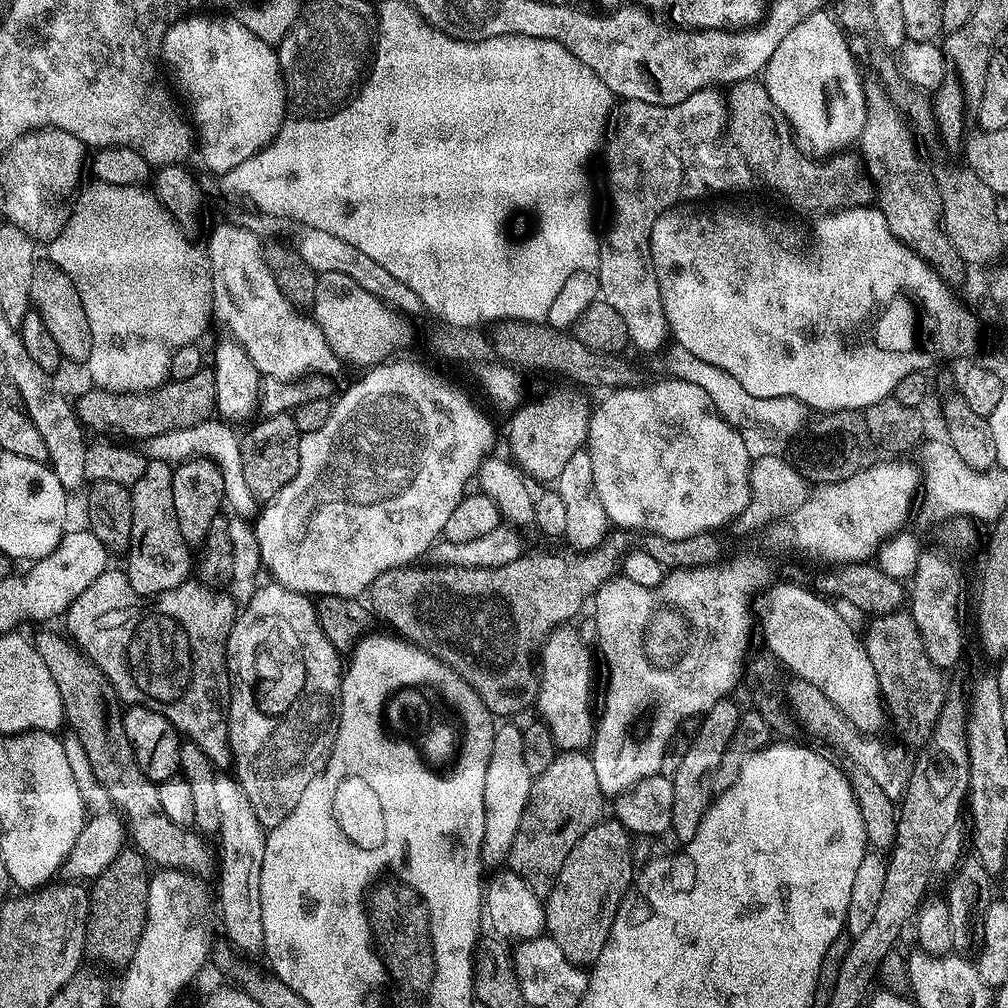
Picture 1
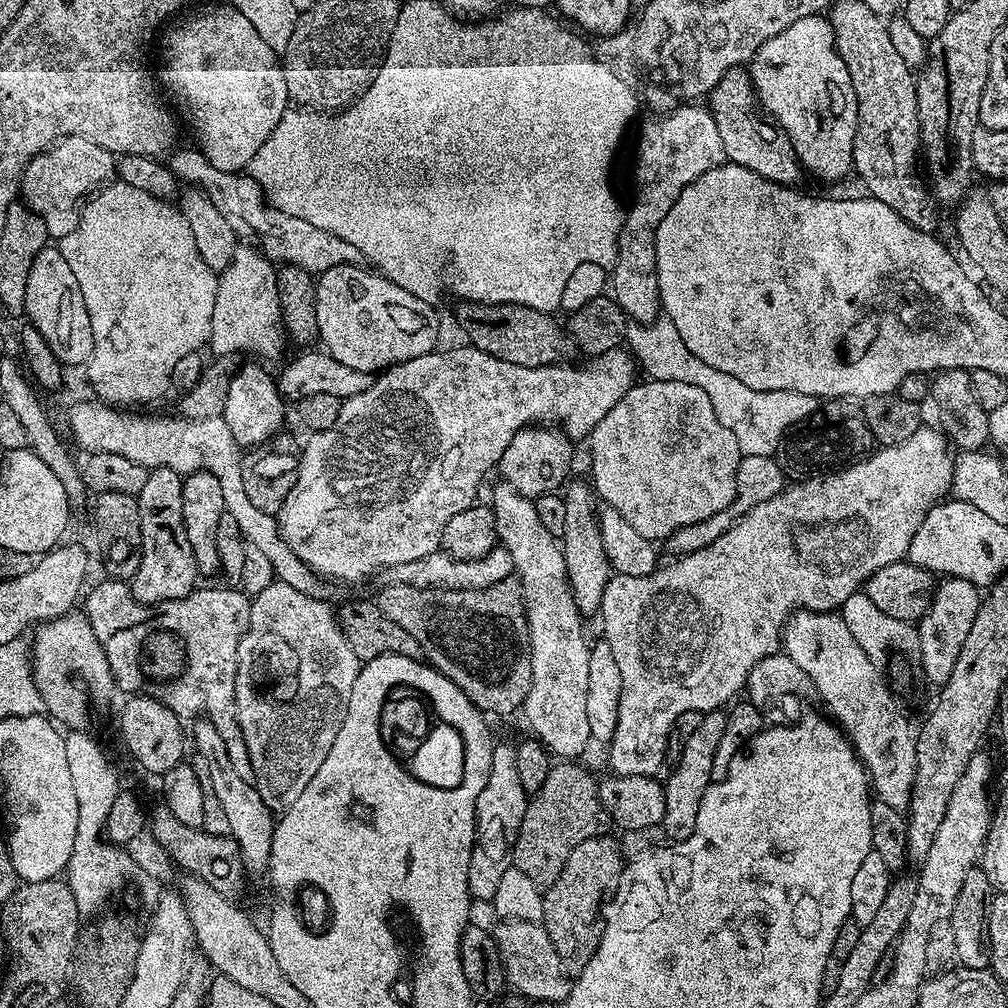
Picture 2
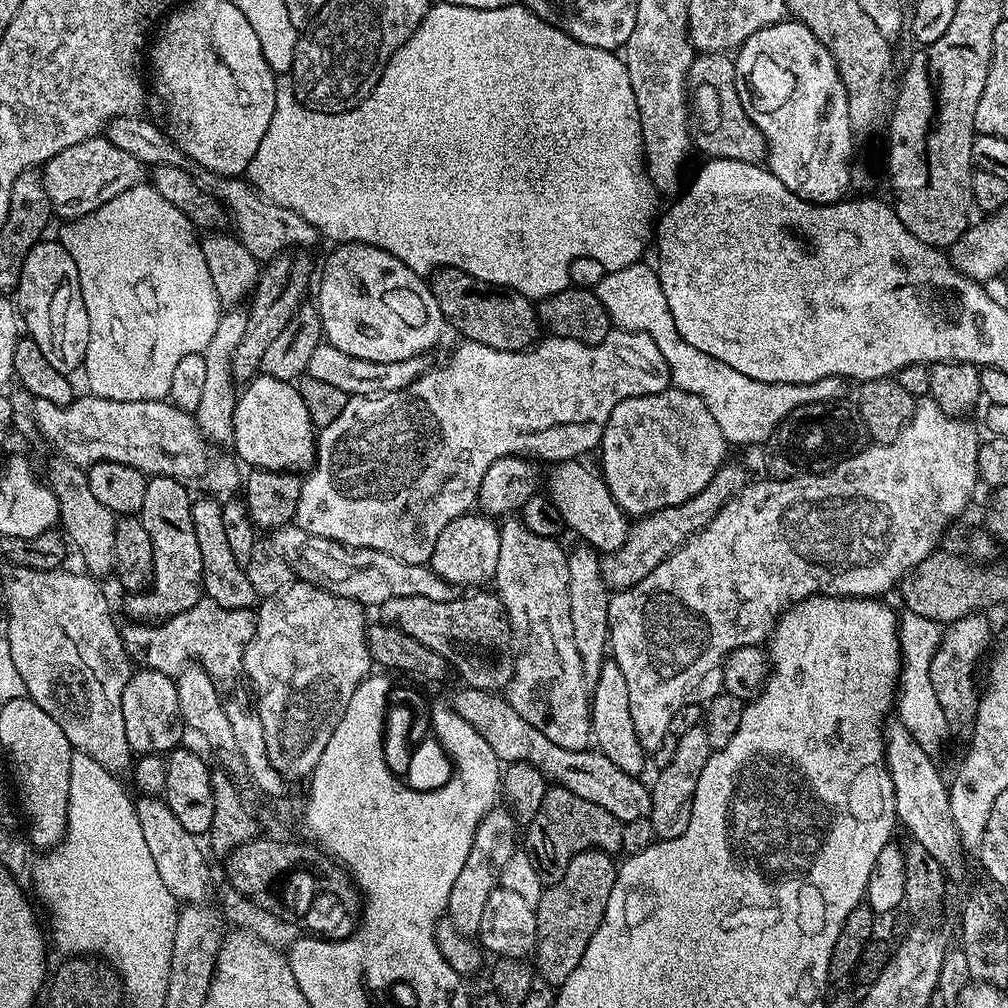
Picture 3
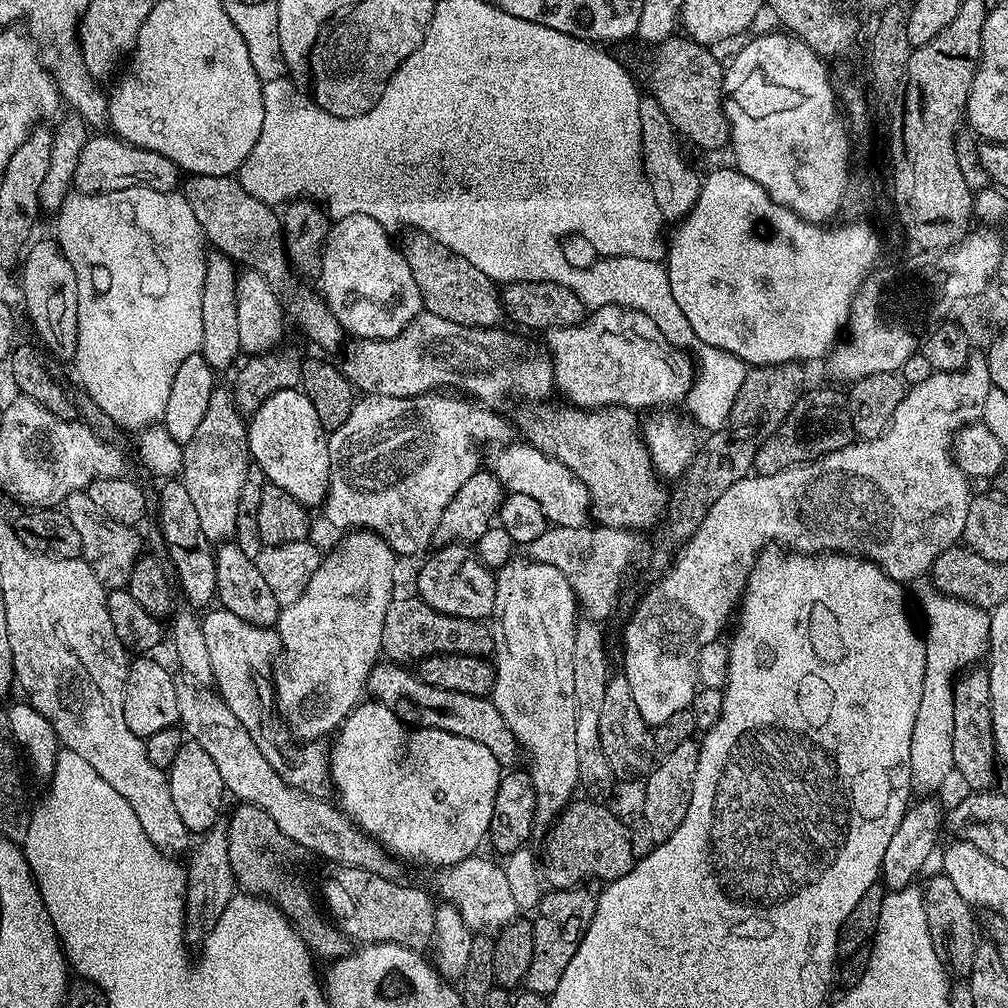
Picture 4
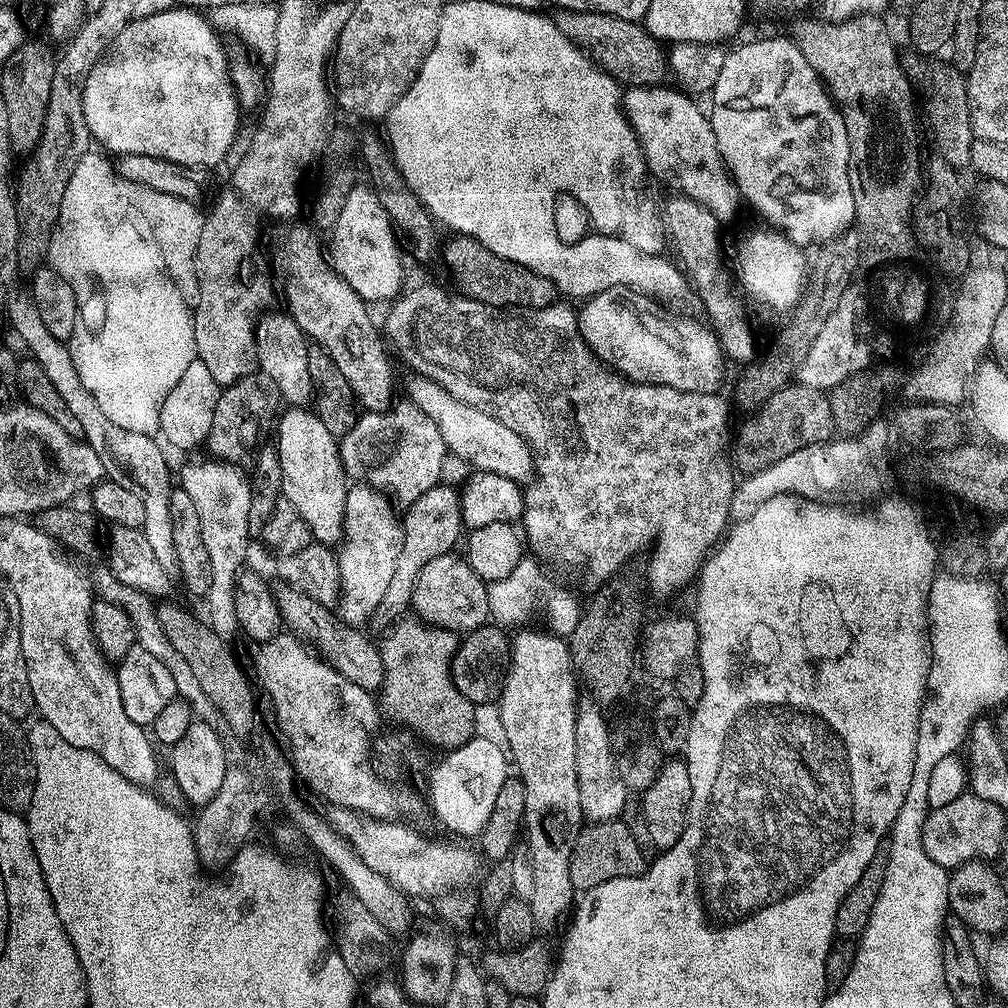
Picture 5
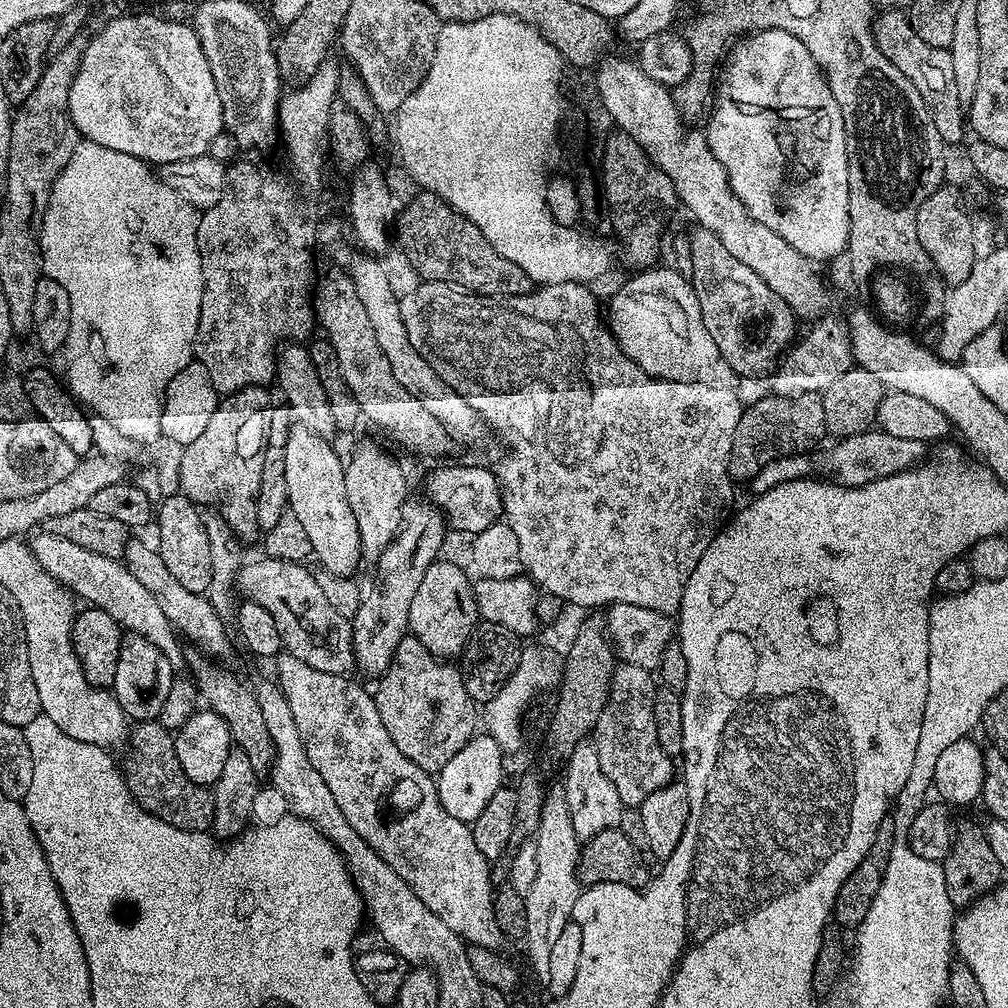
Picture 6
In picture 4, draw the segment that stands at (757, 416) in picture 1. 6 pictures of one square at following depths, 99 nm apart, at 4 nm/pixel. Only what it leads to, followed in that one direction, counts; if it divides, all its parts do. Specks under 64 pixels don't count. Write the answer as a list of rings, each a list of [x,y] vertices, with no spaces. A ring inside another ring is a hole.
[[[606,256],[596,260],[588,269],[568,272],[564,280],[568,280],[568,288],[578,294],[585,309],[595,310],[611,304],[619,308],[633,308],[649,316],[675,348],[690,350],[698,375],[692,381],[686,405],[697,422],[705,428],[705,433],[719,432],[728,419],[733,419],[735,399],[749,369],[734,354],[718,350],[696,337],[690,322],[686,320],[686,314],[682,314],[682,306],[678,306],[675,301],[668,281],[668,269],[663,263],[646,258]]]

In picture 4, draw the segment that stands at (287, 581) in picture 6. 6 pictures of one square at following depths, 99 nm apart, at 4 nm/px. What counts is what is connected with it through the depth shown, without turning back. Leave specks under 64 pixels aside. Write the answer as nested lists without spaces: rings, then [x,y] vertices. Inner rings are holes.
[[[377,661],[368,675],[367,691],[373,692],[376,695],[373,697],[390,709],[395,709],[396,704],[404,704],[407,700],[415,702],[426,715],[432,718],[427,720],[427,727],[446,730],[448,733],[470,738],[471,741],[481,742],[482,746],[486,746],[503,767],[508,768],[521,763],[519,760],[522,760],[522,749],[520,743],[514,738],[514,730],[506,726],[505,719],[489,697],[430,686],[429,683],[422,682],[413,671],[411,673],[404,668],[407,667],[397,661]]]

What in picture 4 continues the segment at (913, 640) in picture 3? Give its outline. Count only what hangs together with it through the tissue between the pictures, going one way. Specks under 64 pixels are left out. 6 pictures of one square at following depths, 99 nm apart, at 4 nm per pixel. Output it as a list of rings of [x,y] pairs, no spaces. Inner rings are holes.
[[[928,586],[921,594],[920,604],[924,607],[924,620],[928,623],[928,636],[923,637],[926,674],[910,738],[910,770],[913,789],[920,794],[932,794],[954,772],[952,690],[961,673],[971,669],[979,661],[976,659],[987,653],[989,617],[985,609],[977,608],[975,604],[968,604],[964,600],[956,600],[953,596],[945,596],[932,586]]]

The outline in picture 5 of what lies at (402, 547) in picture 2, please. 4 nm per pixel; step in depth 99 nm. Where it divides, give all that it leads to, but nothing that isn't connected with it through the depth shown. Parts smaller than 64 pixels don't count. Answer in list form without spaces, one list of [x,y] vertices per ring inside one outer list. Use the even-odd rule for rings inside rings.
[[[614,286],[597,296],[589,296],[578,308],[580,337],[597,360],[603,362],[613,373],[634,384],[661,384],[683,392],[715,393],[720,384],[720,341],[707,327],[692,320],[667,320],[652,312],[653,301],[642,293],[626,286]],[[396,402],[380,412],[365,411],[339,445],[344,475],[349,481],[387,494],[402,506],[412,505],[441,483],[444,459],[450,456],[434,420],[411,402]]]

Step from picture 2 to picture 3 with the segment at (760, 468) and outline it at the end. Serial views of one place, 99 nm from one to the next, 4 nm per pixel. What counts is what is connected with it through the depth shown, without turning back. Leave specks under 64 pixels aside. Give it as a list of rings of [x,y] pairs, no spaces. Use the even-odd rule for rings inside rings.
[[[726,462],[716,471],[714,478],[710,478],[706,490],[694,494],[694,498],[678,506],[670,506],[651,512],[648,516],[639,517],[629,527],[625,544],[614,554],[605,555],[601,559],[600,573],[604,576],[604,583],[609,589],[623,590],[642,582],[642,578],[646,578],[650,570],[666,562],[670,554],[674,554],[691,536],[701,532],[718,514],[718,510],[722,510],[722,506],[726,506],[728,500],[744,489],[744,485],[749,483],[749,480],[750,476],[742,465]]]

